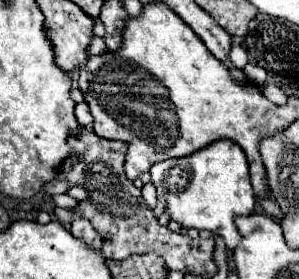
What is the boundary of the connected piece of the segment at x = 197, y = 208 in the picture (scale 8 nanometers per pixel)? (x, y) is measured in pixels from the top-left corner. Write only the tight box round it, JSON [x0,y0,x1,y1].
[151,141,255,247]

